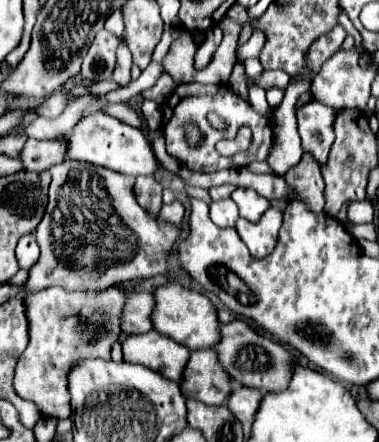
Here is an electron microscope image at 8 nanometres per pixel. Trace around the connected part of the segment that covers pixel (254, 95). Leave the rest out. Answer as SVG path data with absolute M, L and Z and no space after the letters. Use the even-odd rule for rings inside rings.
M249 87L249 103L253 105L253 109L257 111L257 113L261 113L263 117L267 117L267 119L273 119L273 109L269 107L269 103L265 101L265 91L263 89L259 89L259 87Z

